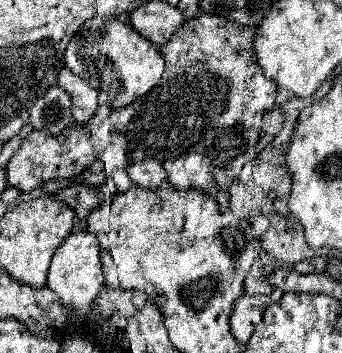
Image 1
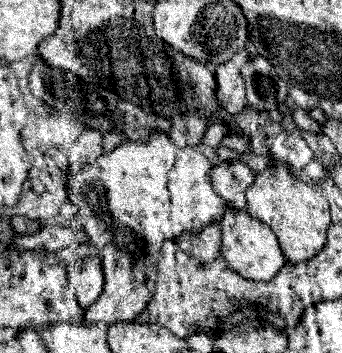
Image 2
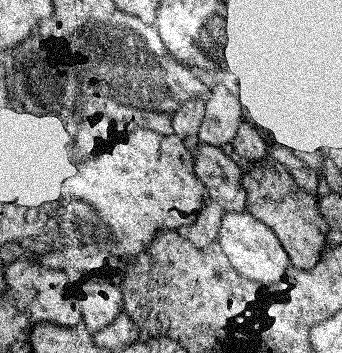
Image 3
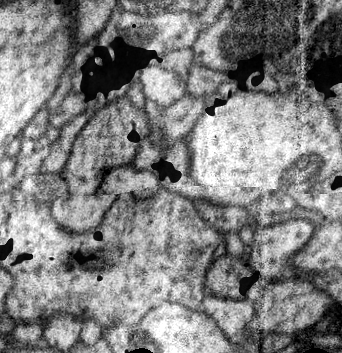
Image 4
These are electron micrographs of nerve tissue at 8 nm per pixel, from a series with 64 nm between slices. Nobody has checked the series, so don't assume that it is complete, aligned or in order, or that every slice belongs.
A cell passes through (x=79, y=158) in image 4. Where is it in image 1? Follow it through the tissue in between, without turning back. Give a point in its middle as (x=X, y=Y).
(x=26, y=236)

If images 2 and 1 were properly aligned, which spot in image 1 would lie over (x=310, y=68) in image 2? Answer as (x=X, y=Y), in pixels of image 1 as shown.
(x=8, y=92)

